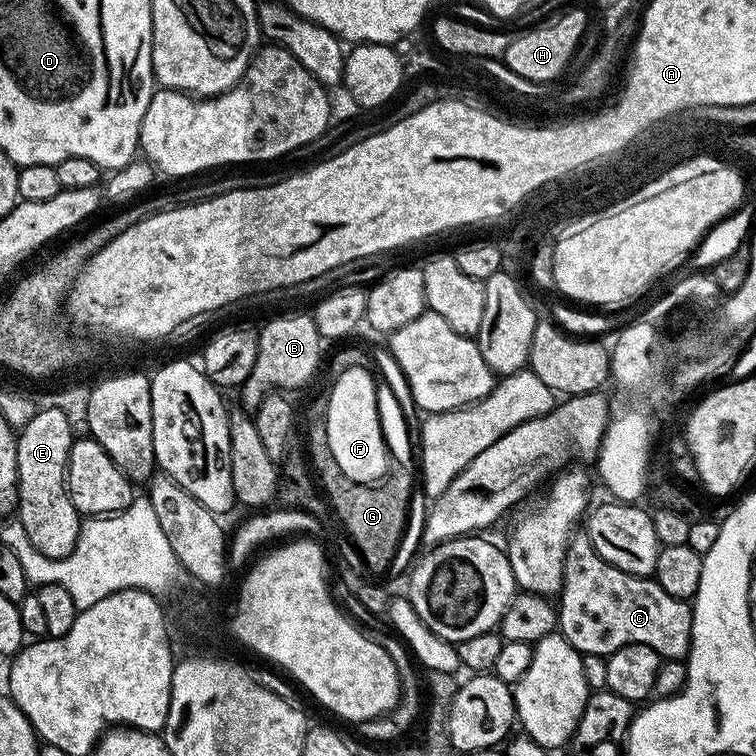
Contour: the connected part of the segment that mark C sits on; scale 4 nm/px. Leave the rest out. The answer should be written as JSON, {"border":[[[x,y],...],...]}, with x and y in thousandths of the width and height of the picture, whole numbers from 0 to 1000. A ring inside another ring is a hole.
{"border":[[[762,706],[751,722],[746,745],[746,776],[738,790],[738,831],[751,853],[772,868],[798,868],[823,860],[829,852],[860,854],[878,873],[905,873],[915,858],[915,806],[909,794],[892,791],[870,775],[866,765],[828,759],[817,749],[807,749],[786,728],[776,708]]]}

